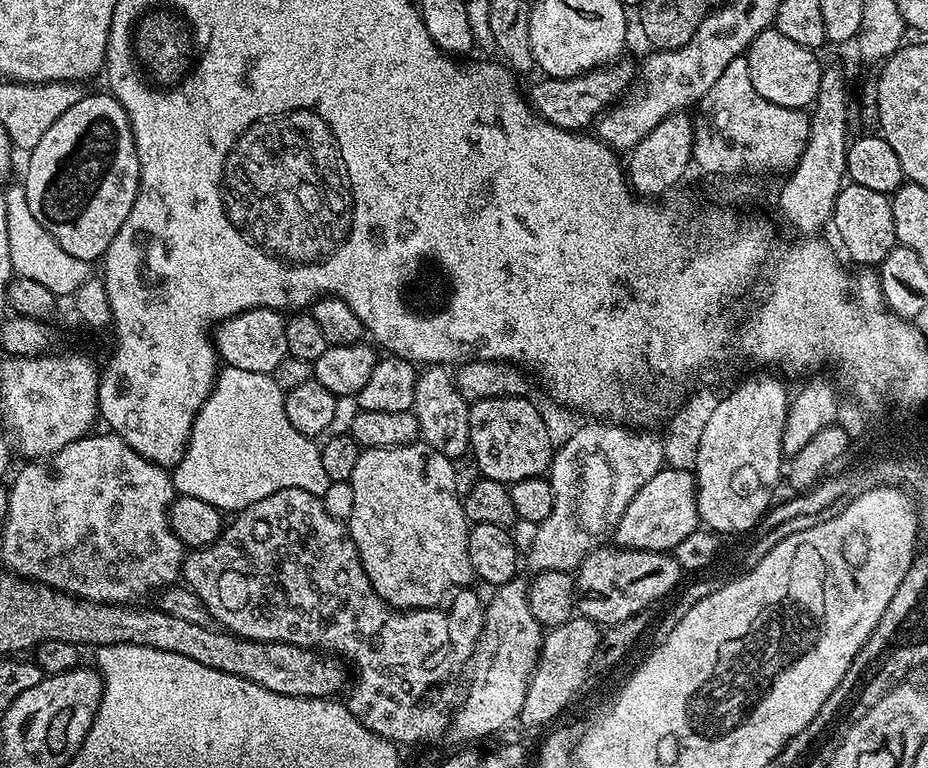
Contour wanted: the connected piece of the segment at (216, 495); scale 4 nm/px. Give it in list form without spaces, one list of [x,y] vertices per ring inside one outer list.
[[[221,367],[211,394],[198,410],[184,456],[174,465],[171,473],[173,489],[181,496],[210,502],[210,506],[219,508],[224,514],[235,514],[246,506],[254,506],[254,502],[262,502],[262,498],[270,498],[270,494],[278,494],[278,490],[301,488],[322,498],[330,481],[322,466],[320,449],[313,437],[298,434],[298,430],[290,426],[284,394],[269,373]]]

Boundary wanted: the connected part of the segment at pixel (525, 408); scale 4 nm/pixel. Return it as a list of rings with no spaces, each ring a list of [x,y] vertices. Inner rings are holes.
[[[522,396],[486,398],[471,401],[470,449],[471,459],[476,459],[476,468],[486,480],[497,480],[514,485],[522,478],[544,476],[547,473],[554,451],[552,436],[544,416],[531,404],[531,399]]]

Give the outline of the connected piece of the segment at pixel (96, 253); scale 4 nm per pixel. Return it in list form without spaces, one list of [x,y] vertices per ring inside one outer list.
[[[86,94],[78,106],[70,106],[70,110],[66,110],[66,114],[62,114],[46,134],[42,134],[27,160],[28,169],[24,172],[22,186],[34,218],[46,226],[54,242],[58,242],[66,254],[79,260],[99,261],[108,251],[110,242],[114,242],[114,234],[122,230],[122,222],[126,222],[126,214],[130,214],[140,189],[138,150],[126,110],[111,94]]]

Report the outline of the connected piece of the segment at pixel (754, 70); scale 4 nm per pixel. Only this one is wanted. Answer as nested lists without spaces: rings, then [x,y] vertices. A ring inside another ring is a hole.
[[[773,26],[758,33],[754,42],[748,45],[746,55],[750,66],[750,82],[754,90],[766,98],[766,102],[774,102],[774,106],[802,109],[815,104],[822,63],[813,49],[798,46],[798,42],[790,42],[786,34]]]

